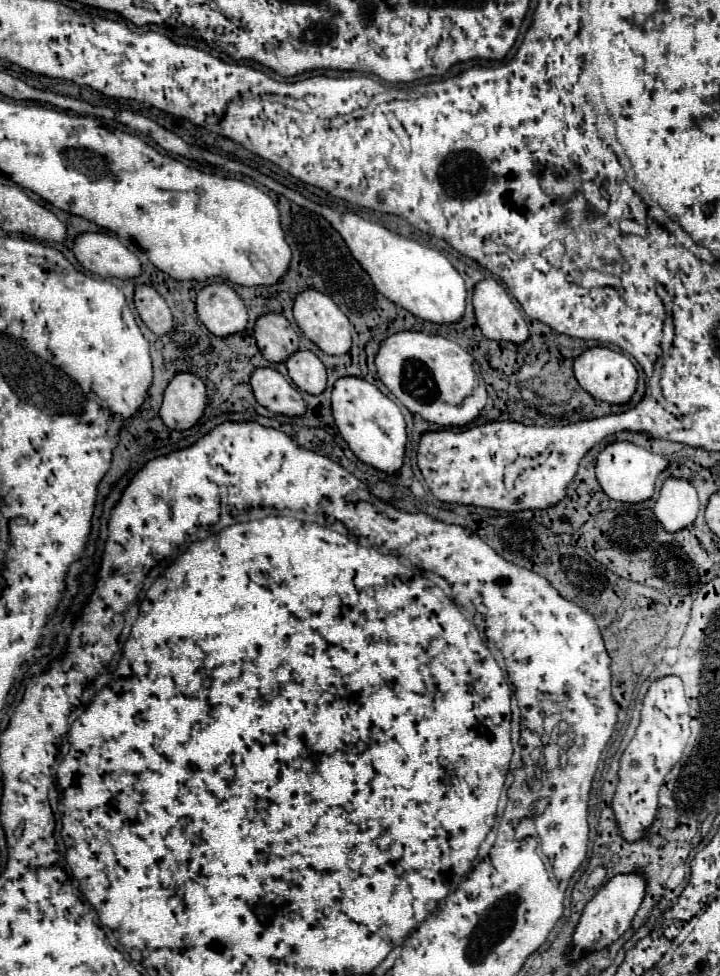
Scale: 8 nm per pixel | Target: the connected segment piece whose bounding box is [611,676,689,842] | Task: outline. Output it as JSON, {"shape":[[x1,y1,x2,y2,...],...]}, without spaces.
{"shape":[[665,676,651,684,645,694,641,724,625,748,619,762,619,782,611,802,617,830,627,842,643,840,657,816,657,794,665,774,679,762,689,740,689,704,683,694,683,684,677,676]]}

